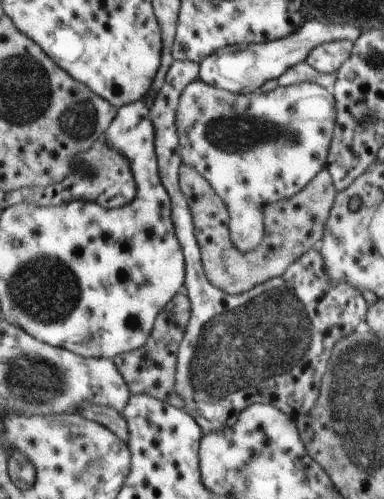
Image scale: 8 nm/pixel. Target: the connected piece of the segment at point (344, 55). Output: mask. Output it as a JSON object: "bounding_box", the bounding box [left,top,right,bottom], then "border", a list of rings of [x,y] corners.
{"bounding_box":[307,40,354,74],"border":[[[348,40],[324,42],[312,49],[307,62],[318,73],[331,74],[337,72],[350,59],[352,51],[354,43]]]}

